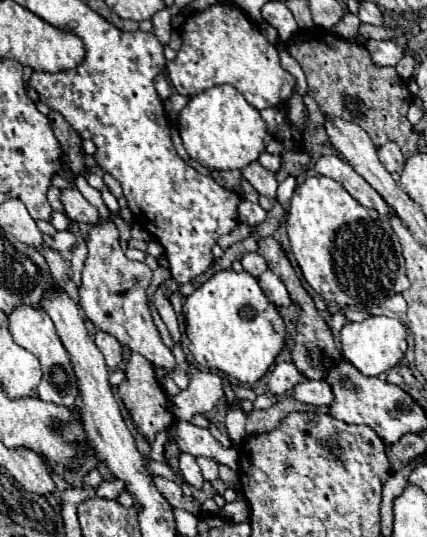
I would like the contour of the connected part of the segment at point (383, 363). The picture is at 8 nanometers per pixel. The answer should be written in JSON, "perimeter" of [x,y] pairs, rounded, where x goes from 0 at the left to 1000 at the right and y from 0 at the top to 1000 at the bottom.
{"perimeter":[[[864,588],[850,600],[813,600],[799,615],[799,655],[813,674],[822,674],[855,700],[888,700],[916,689],[953,652],[953,615],[939,596],[906,588]]]}

